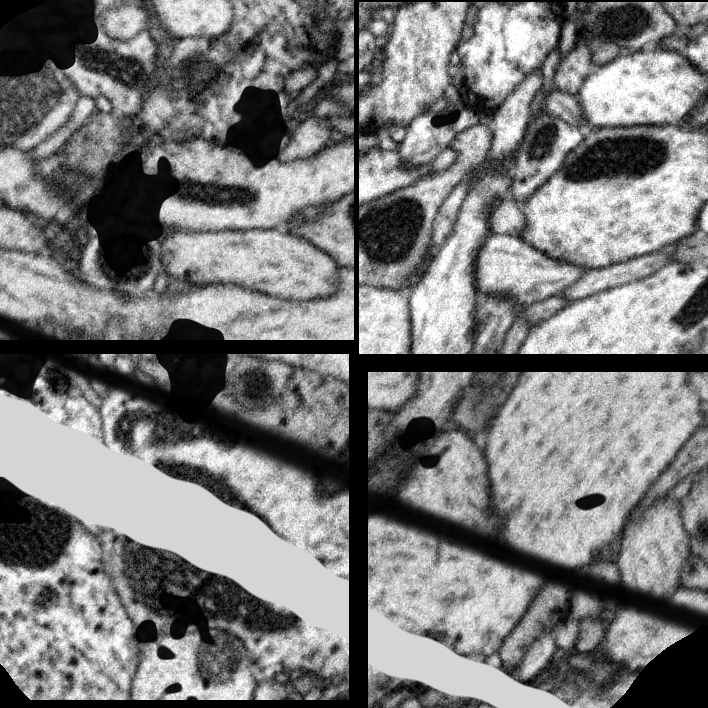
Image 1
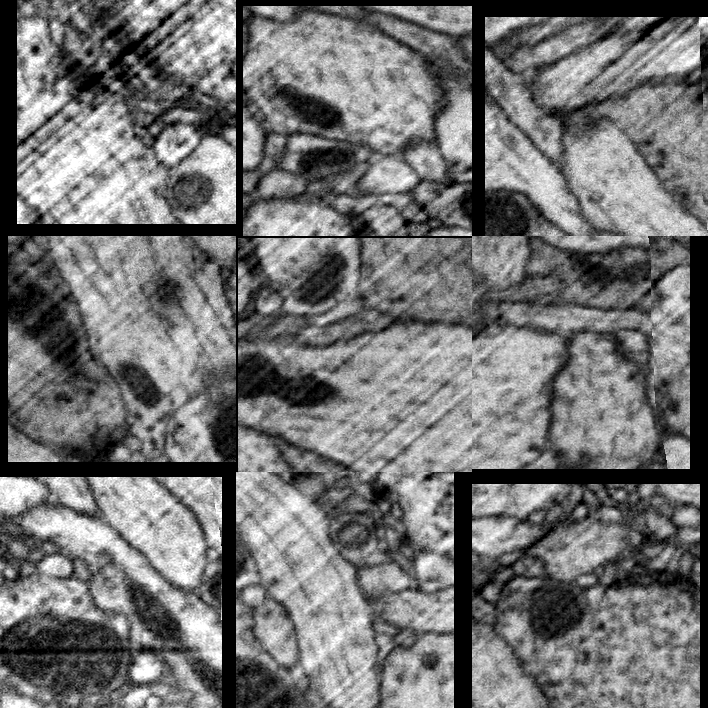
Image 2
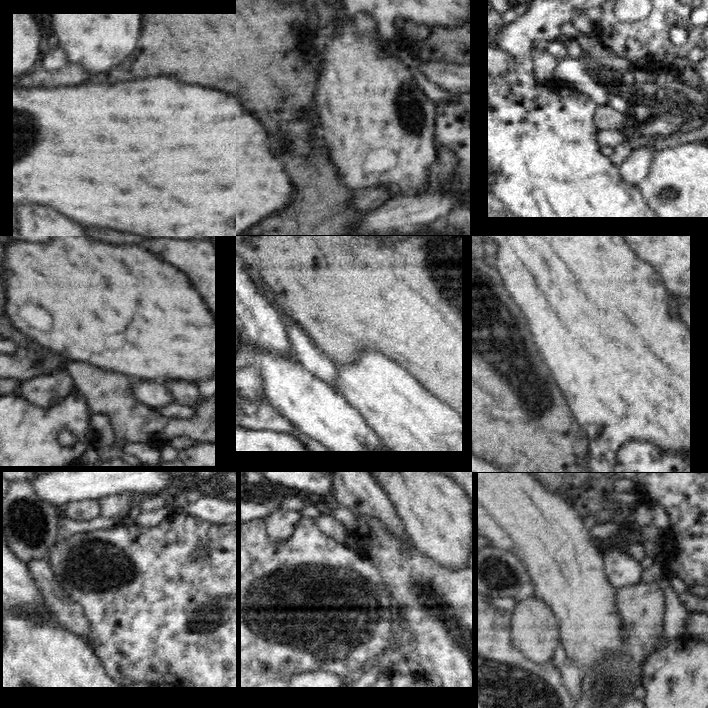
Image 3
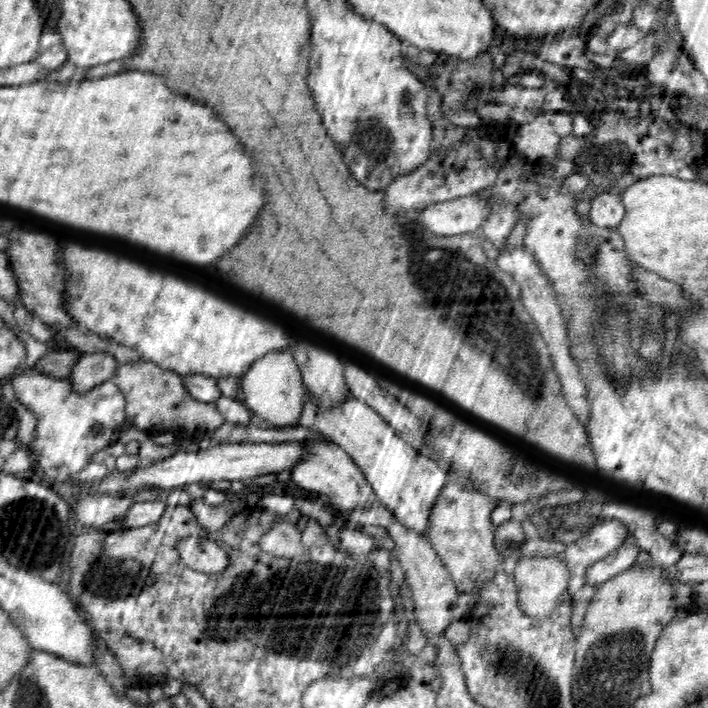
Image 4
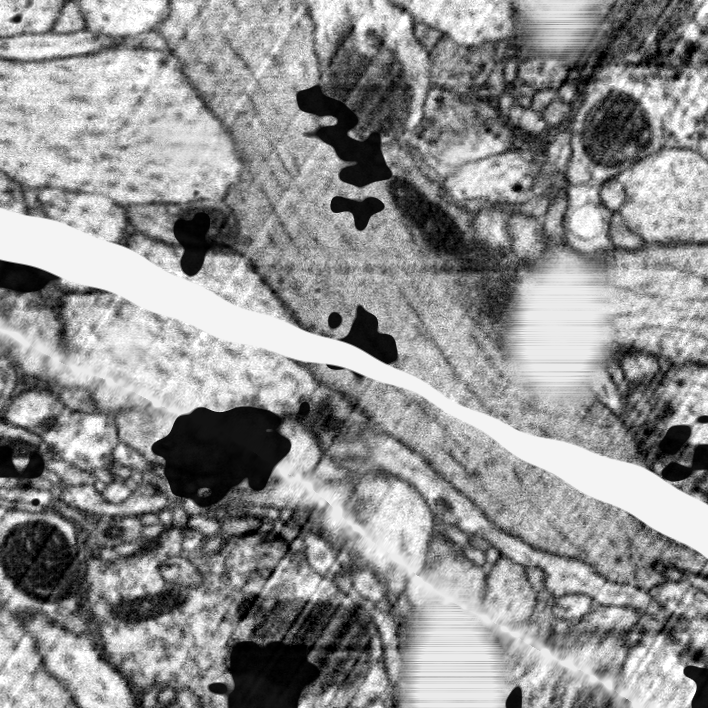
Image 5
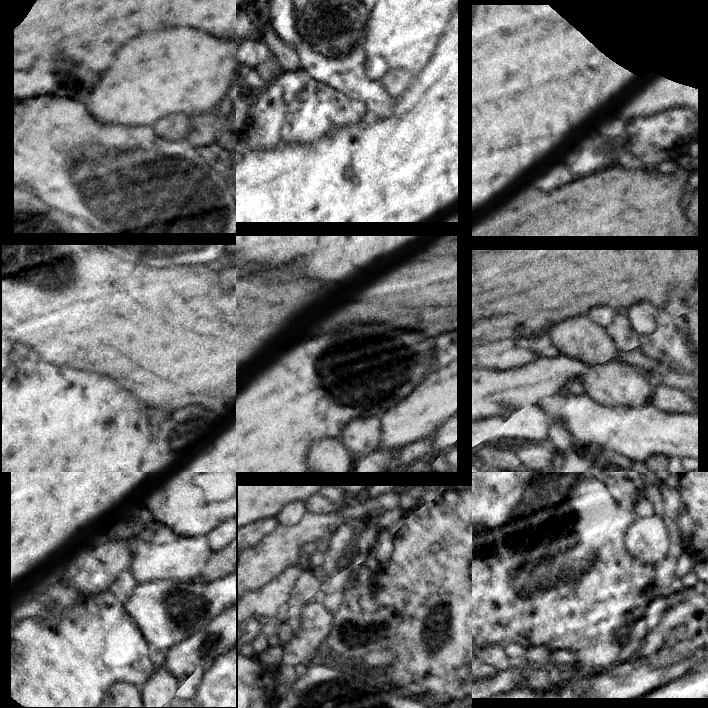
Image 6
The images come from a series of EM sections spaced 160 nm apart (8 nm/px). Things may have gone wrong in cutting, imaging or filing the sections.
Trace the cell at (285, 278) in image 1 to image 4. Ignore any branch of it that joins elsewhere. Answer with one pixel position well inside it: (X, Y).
(462, 532)

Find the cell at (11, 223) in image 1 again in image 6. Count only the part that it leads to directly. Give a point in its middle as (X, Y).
(582, 337)

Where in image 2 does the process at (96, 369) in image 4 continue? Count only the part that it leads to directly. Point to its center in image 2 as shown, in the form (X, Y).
(276, 184)

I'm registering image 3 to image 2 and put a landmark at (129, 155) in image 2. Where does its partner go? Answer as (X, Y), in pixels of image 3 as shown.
(602, 162)

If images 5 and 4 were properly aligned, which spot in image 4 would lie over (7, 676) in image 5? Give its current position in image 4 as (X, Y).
(6, 651)

